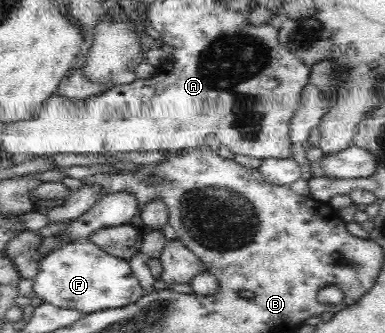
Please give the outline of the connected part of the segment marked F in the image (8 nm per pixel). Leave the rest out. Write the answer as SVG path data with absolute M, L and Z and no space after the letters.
M71 242L44 256L33 279L33 291L44 303L85 314L129 305L145 293L128 261L109 255L91 242Z

